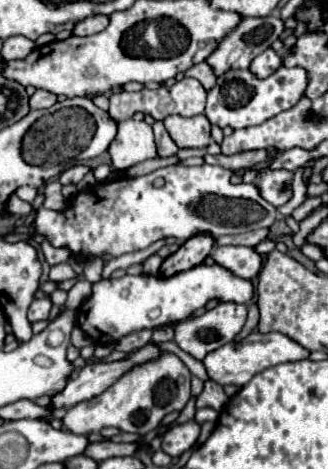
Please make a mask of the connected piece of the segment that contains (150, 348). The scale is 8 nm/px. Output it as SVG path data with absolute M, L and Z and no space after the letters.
M147 343L145 347L129 353L121 361L113 363L95 363L95 365L85 365L75 379L67 383L67 387L57 393L51 403L53 407L73 407L81 401L93 399L101 395L107 387L111 387L123 373L127 373L135 363L147 363L147 359L155 359L155 355L161 355L163 351L155 343Z

